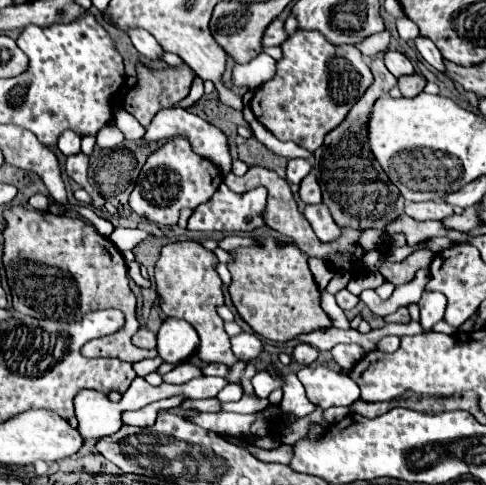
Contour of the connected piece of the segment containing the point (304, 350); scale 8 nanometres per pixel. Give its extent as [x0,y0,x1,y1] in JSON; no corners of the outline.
[293,344,319,366]

